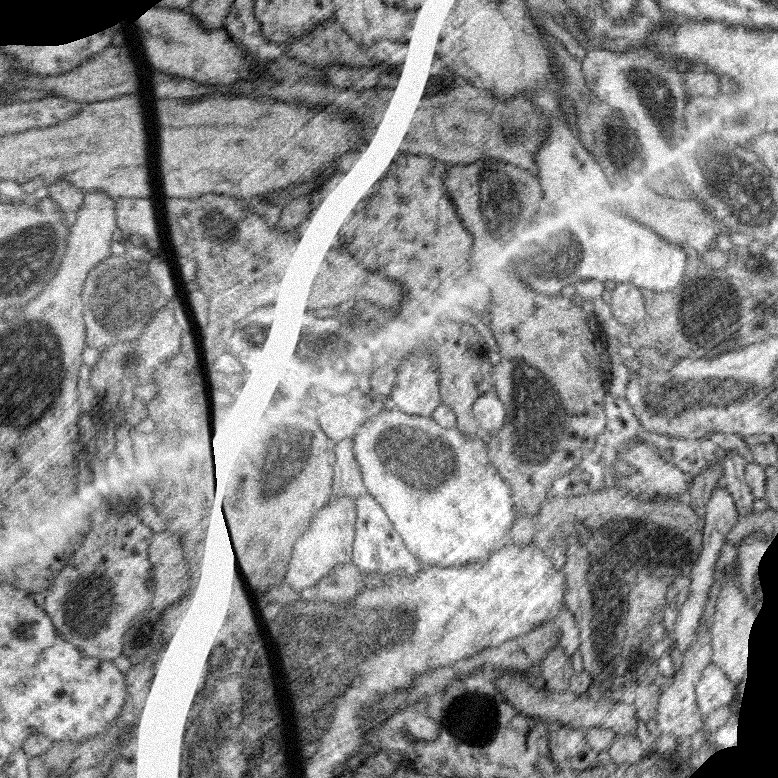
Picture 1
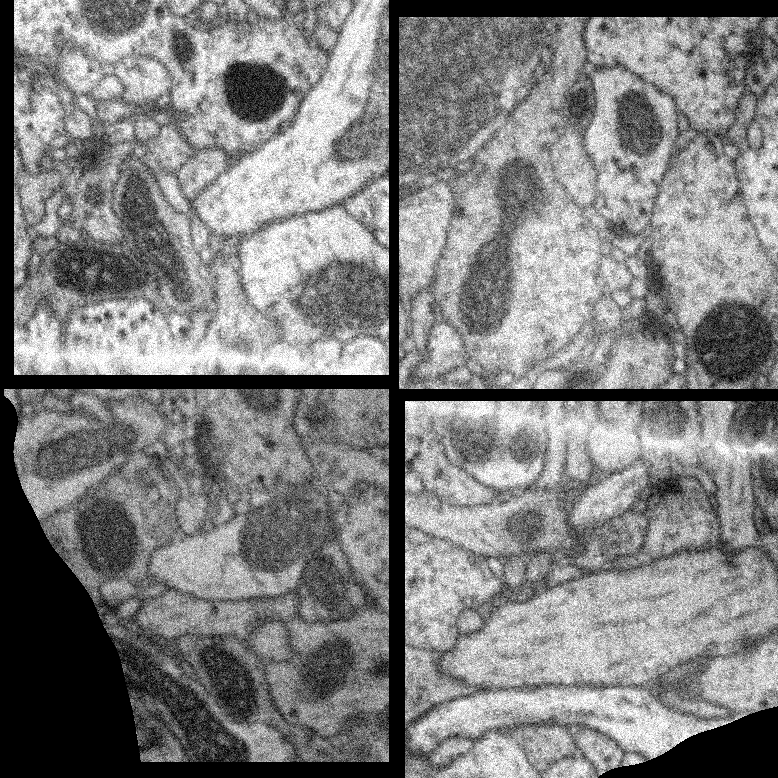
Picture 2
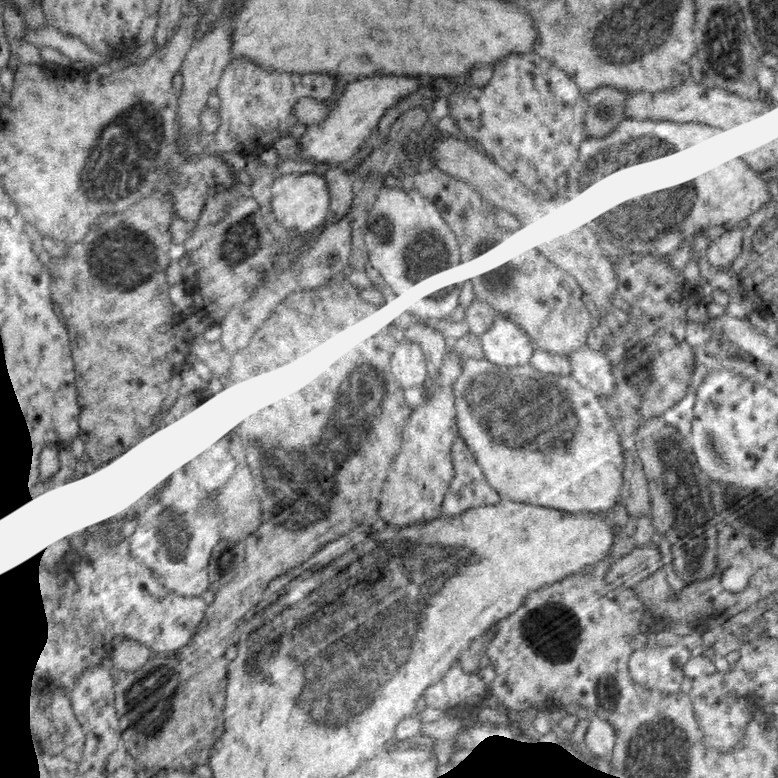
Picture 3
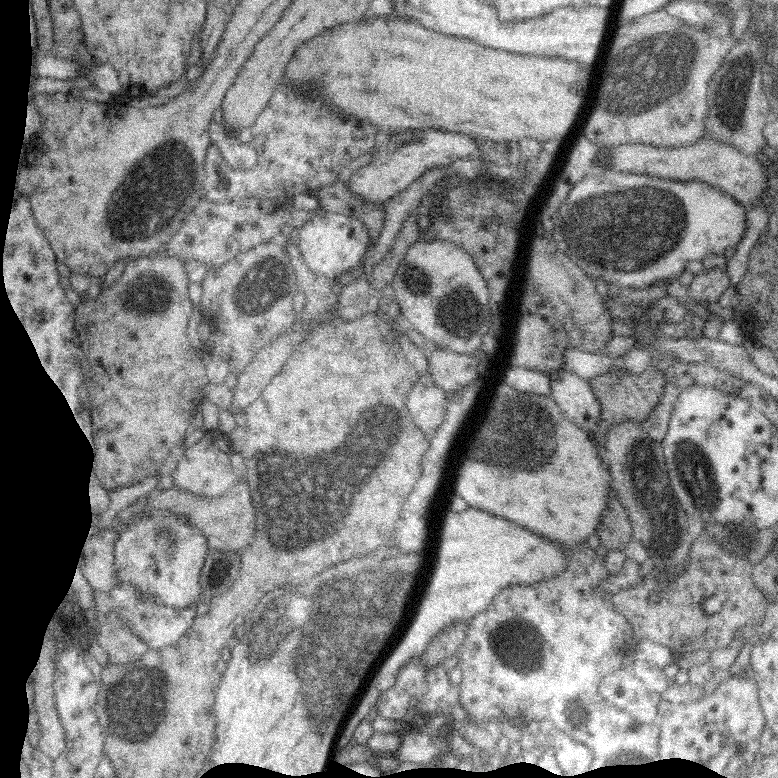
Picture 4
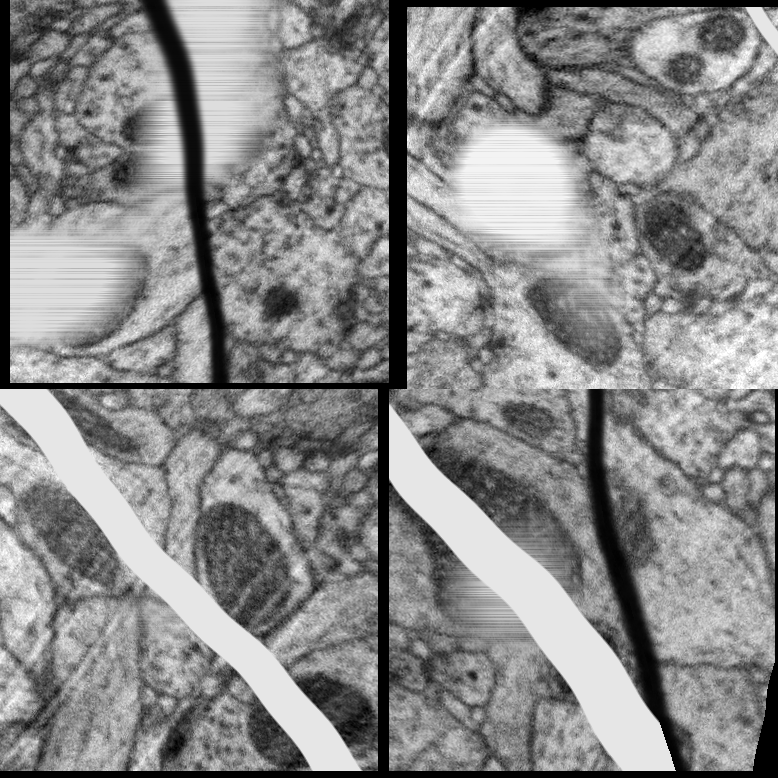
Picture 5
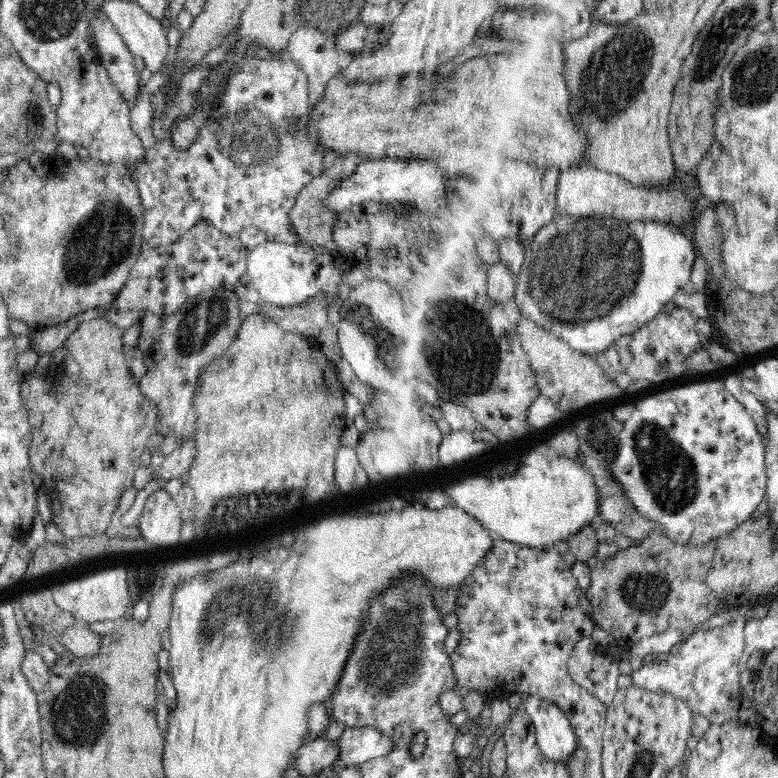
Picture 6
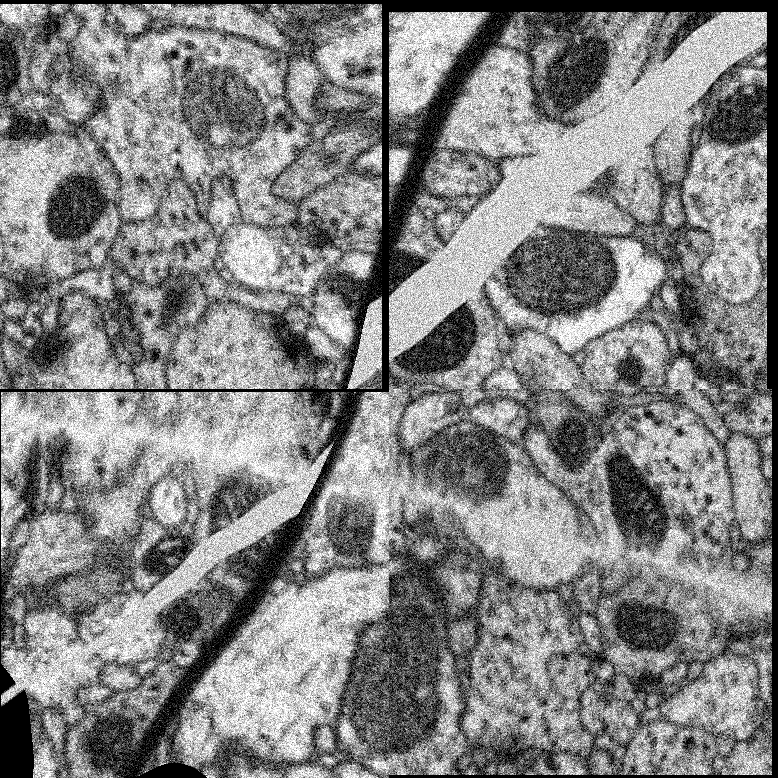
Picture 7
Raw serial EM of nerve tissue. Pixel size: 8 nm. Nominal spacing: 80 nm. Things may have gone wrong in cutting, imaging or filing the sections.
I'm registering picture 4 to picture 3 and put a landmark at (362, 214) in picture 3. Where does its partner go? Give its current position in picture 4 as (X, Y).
(393, 260)

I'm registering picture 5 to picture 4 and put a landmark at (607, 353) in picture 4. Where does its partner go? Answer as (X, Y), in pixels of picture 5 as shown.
(29, 195)

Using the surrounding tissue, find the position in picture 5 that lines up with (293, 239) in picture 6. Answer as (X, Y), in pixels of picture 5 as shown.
(580, 125)

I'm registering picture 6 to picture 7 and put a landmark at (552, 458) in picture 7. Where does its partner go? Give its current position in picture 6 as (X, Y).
(574, 442)

